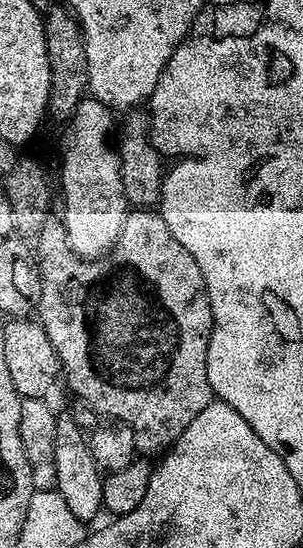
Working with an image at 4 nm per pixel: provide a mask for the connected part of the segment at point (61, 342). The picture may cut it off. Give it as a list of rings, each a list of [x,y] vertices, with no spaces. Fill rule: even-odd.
[[[137,208],[126,213],[123,232],[119,232],[119,240],[104,258],[96,260],[80,258],[71,248],[69,241],[65,239],[65,227],[61,224],[57,226],[50,224],[41,229],[39,241],[41,241],[41,254],[39,250],[41,299],[36,313],[39,315],[41,327],[47,332],[47,340],[51,340],[57,353],[57,364],[63,375],[63,382],[73,389],[77,400],[90,406],[98,415],[123,422],[131,427],[138,455],[149,456],[145,454],[157,453],[160,455],[168,450],[179,436],[183,436],[187,424],[191,424],[191,420],[195,420],[195,416],[199,416],[199,412],[203,412],[203,408],[207,408],[207,404],[215,398],[211,384],[207,380],[207,348],[209,332],[213,329],[213,317],[209,294],[205,291],[203,272],[199,272],[199,264],[195,264],[195,256],[191,256],[191,252],[187,252],[187,248],[183,248],[183,244],[179,244],[175,236],[171,236],[171,228],[167,228],[160,213],[149,208]]]

